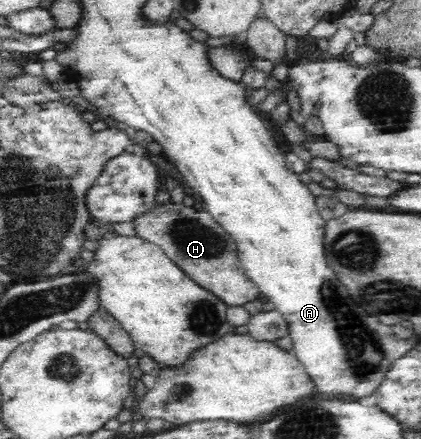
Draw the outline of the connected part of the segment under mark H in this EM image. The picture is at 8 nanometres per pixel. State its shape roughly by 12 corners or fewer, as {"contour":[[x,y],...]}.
{"contour":[[170,201],[131,222],[228,306],[258,298],[233,236]]}

